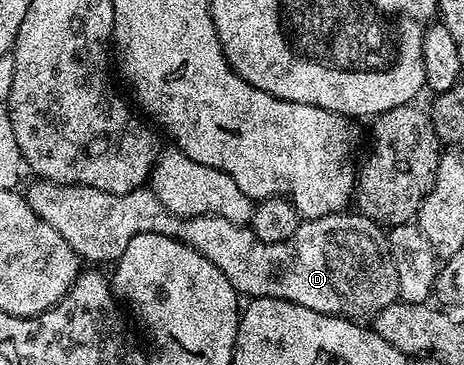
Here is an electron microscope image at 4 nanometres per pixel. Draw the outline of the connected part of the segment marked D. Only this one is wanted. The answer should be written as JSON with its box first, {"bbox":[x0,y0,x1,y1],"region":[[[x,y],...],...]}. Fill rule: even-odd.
{"bbox":[26,179,400,319],"region":[[[43,179],[33,180],[33,185],[26,189],[26,196],[30,207],[70,247],[81,259],[88,261],[108,261],[114,263],[126,251],[130,239],[134,235],[166,235],[176,241],[186,243],[202,259],[210,259],[226,279],[235,287],[237,294],[245,298],[253,297],[277,297],[283,301],[289,301],[295,305],[306,307],[310,311],[329,313],[332,317],[347,317],[349,319],[371,319],[381,313],[386,307],[397,304],[400,297],[400,284],[398,283],[398,271],[390,251],[387,232],[376,222],[368,217],[363,217],[358,211],[345,211],[343,213],[331,213],[321,217],[309,217],[301,220],[298,231],[290,235],[282,243],[262,243],[258,235],[248,225],[230,223],[230,219],[222,219],[207,213],[197,217],[179,217],[166,207],[154,195],[151,188],[141,187],[129,193],[111,193],[110,191],[98,191],[98,187],[86,187],[85,185],[59,185],[53,181]]]}

